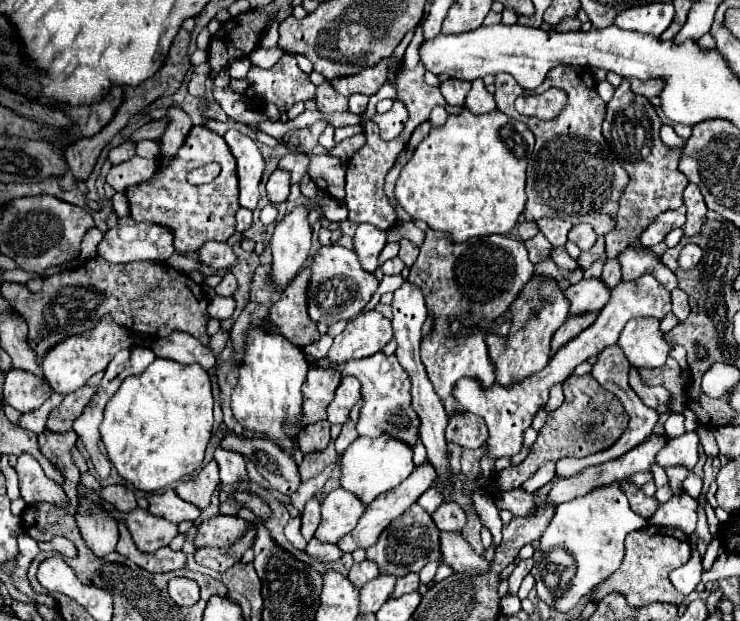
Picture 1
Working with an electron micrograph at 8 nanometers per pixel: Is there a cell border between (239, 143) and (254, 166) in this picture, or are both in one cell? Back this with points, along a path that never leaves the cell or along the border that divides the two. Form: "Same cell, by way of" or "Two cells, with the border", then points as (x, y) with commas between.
Same cell, by way of (251, 153)

